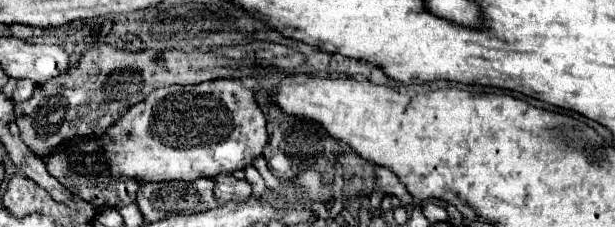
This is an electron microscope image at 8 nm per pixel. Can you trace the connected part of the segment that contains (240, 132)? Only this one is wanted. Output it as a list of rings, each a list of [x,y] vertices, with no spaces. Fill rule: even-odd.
[[[214,79],[198,85],[172,85],[152,91],[150,97],[126,111],[122,119],[110,127],[102,139],[110,173],[116,177],[130,177],[138,181],[194,181],[200,177],[216,177],[220,173],[232,175],[250,165],[262,155],[268,143],[266,119],[254,101],[254,93],[234,79]]]

